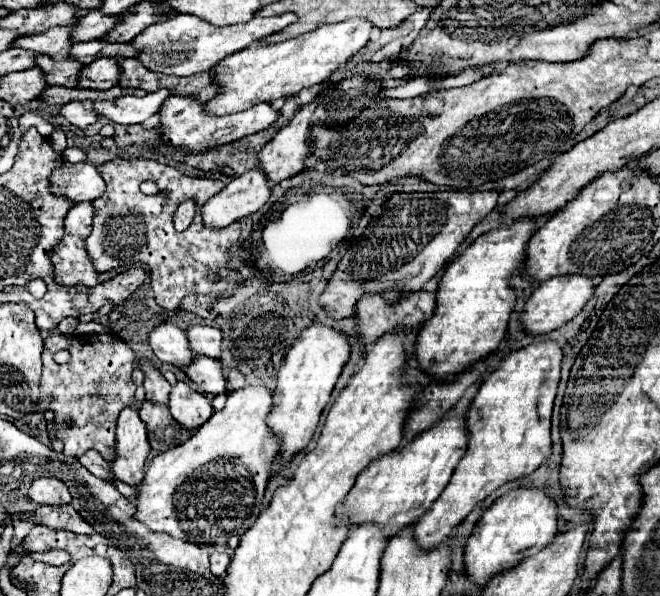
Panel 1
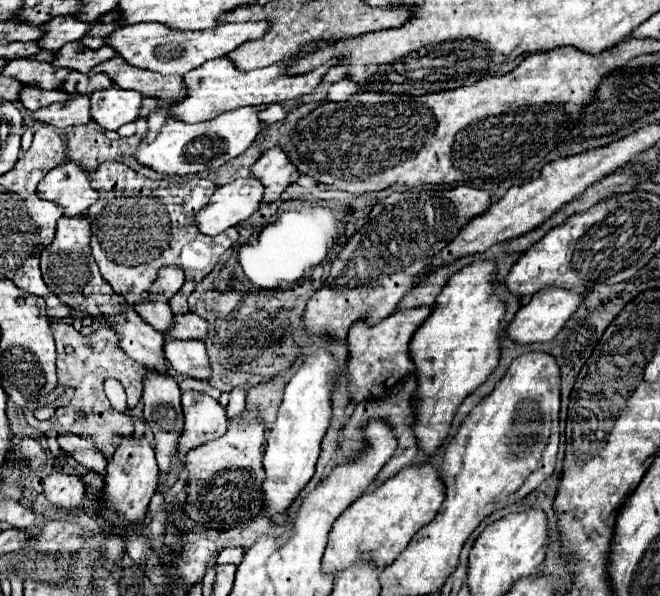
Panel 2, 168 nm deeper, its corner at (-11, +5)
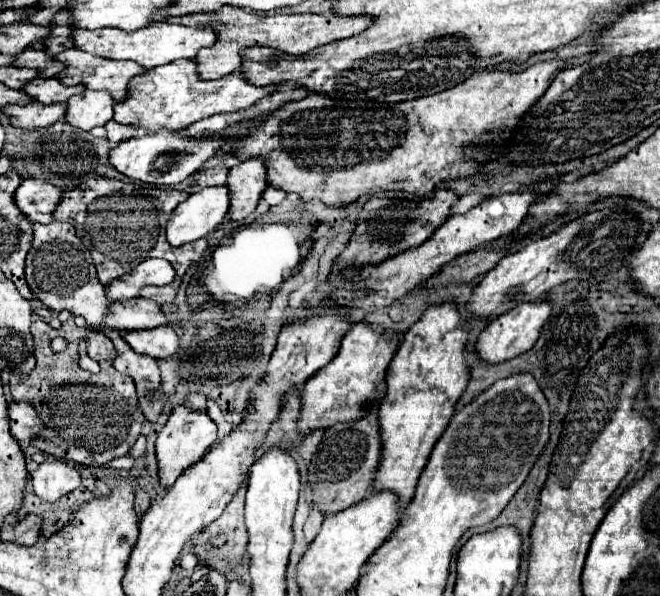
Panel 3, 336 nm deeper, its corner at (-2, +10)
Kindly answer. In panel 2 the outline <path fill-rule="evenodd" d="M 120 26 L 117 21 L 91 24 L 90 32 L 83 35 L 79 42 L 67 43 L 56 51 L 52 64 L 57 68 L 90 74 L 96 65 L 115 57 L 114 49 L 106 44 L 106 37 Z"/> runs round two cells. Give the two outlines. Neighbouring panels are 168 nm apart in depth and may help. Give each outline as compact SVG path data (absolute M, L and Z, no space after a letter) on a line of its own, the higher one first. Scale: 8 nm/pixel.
M95 22L91 24L90 32L80 39L79 43L83 45L83 48L86 49L99 49L99 47L103 47L106 45L106 37L111 34L112 31L118 30L120 28L120 24L118 22L111 23L99 23Z
M70 42L56 51L52 64L57 68L67 68L71 71L90 74L96 65L115 57L115 55L114 49L108 47L107 44L99 49L91 50L83 48L79 42Z

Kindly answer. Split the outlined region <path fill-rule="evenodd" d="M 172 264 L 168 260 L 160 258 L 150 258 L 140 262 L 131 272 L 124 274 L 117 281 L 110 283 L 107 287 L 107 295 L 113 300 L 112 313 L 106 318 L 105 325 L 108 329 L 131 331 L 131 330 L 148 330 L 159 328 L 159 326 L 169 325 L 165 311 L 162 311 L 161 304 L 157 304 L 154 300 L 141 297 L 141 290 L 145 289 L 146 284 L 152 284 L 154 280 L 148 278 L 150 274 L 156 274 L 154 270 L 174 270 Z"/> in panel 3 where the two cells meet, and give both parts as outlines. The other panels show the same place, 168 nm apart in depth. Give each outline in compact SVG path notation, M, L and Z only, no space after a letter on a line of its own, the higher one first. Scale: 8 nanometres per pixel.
M150 258L140 262L131 272L124 274L117 281L110 283L107 287L107 295L113 301L128 302L141 297L141 290L146 284L152 284L154 280L148 278L150 274L156 274L154 270L174 270L168 260Z
M139 297L128 302L113 301L112 313L106 318L108 329L131 331L148 330L169 325L161 304L154 300Z

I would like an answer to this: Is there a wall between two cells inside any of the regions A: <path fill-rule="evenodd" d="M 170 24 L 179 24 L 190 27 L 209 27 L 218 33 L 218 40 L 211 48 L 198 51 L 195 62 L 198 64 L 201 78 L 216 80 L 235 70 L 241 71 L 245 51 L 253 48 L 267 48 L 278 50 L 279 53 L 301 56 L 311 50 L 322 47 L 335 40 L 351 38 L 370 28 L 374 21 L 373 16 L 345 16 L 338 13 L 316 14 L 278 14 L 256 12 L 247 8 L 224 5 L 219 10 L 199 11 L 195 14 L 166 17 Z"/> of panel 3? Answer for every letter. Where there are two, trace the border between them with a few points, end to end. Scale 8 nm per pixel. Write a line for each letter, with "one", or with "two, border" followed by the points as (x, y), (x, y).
A: one

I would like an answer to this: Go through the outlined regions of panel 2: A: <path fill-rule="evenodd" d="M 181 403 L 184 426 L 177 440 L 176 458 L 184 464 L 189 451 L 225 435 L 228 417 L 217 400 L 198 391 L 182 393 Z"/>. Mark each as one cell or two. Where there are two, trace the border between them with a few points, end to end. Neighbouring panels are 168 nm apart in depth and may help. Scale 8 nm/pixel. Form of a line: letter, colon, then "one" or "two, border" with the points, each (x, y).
A: one

